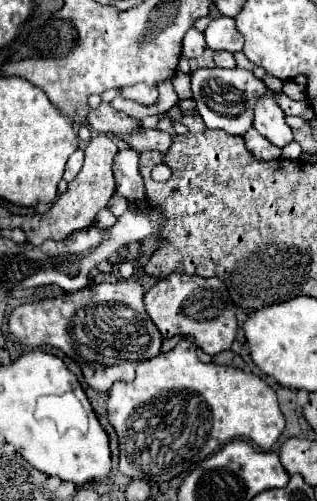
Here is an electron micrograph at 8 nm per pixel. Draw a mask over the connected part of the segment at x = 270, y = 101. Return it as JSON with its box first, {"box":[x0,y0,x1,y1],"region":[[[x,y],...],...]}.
{"box":[254,74,294,148],"region":[[[266,74],[264,86],[268,90],[268,94],[264,94],[262,100],[258,100],[258,104],[254,106],[254,128],[262,136],[266,136],[272,144],[276,144],[278,148],[284,148],[286,144],[290,144],[294,140],[292,130],[284,122],[284,112],[282,112],[280,104],[276,102],[276,96],[282,94],[284,82]]]}

